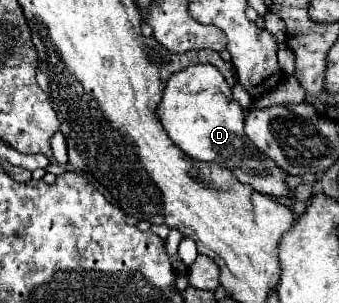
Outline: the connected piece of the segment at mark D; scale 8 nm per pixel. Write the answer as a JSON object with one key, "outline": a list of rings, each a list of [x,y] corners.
{"outline":[[[193,64],[181,72],[175,72],[163,90],[163,98],[157,104],[157,116],[167,130],[169,138],[191,158],[215,162],[235,174],[239,182],[253,186],[255,190],[271,196],[293,196],[293,190],[285,186],[287,174],[261,154],[243,132],[245,114],[233,100],[231,88],[223,74],[213,64]]]}

